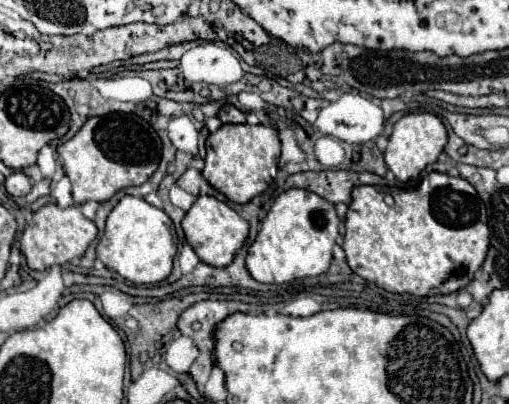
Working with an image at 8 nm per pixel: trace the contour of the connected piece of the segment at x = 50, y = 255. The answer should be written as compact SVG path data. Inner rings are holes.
M49 203L33 213L33 221L29 225L25 225L19 245L21 245L21 253L27 259L29 269L43 271L51 265L65 265L69 261L73 261L75 257L83 257L83 253L87 251L89 243L95 237L97 237L95 223L85 219L77 205L61 209L55 203Z

